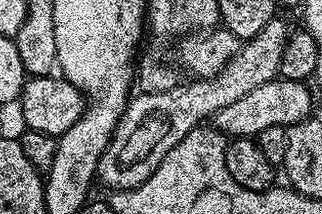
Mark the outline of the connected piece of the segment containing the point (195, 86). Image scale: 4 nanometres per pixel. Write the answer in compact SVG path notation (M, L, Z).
M279 16L271 18L269 24L265 24L265 28L261 28L261 32L257 32L257 36L246 39L240 45L239 51L231 57L229 64L225 64L225 68L221 68L221 72L217 72L212 78L195 78L190 80L191 82L185 83L184 86L183 83L177 84L171 90L162 90L156 94L139 92L136 98L134 95L128 101L126 110L115 126L115 137L111 139L107 151L103 153L97 164L95 169L97 182L103 186L108 186L108 191L111 192L135 189L153 174L161 164L161 160L165 160L165 156L171 149L177 144L181 144L181 140L185 140L185 136L190 130L206 123L203 121L206 118L208 121L221 108L226 108L229 104L234 104L236 100L241 100L241 96L253 92L253 88L261 88L261 84L276 81L279 78L281 52L285 48L289 33L289 27L282 22L281 18Z

